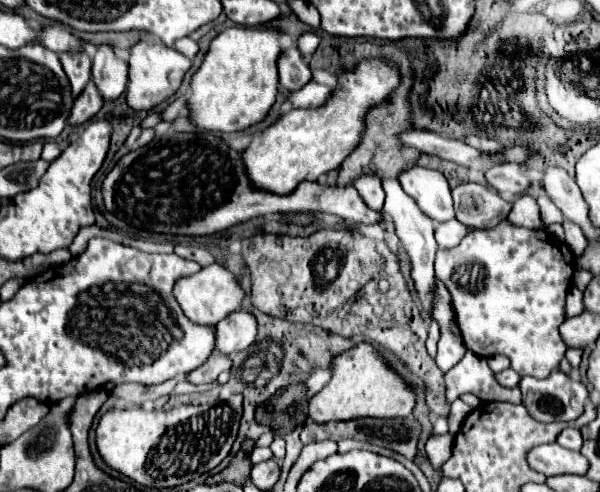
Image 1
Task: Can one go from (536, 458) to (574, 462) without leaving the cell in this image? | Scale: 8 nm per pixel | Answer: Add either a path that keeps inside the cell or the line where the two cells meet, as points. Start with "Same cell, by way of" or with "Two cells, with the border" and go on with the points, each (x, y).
Same cell, by way of (555, 458)

